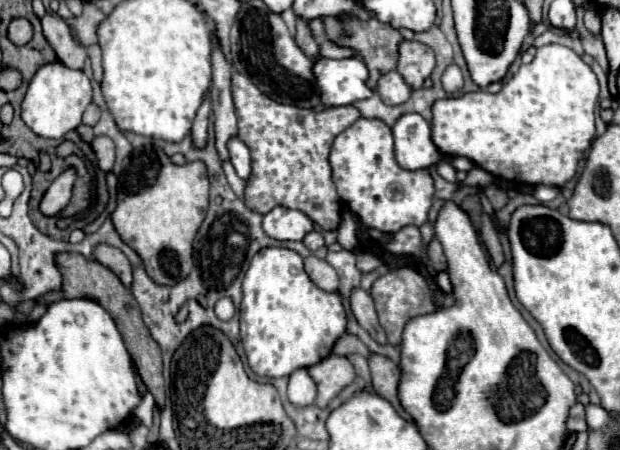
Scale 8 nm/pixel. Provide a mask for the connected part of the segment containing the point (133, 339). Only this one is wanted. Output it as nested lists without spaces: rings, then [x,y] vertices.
[[[59,252],[55,256],[55,262],[63,274],[63,296],[65,298],[89,298],[95,300],[97,304],[101,304],[117,322],[119,332],[123,334],[125,346],[129,350],[129,354],[133,356],[137,370],[143,378],[143,382],[147,384],[147,388],[153,392],[155,402],[159,404],[159,408],[163,408],[165,404],[165,390],[163,390],[163,364],[161,364],[161,348],[157,346],[157,342],[153,342],[153,336],[149,334],[149,328],[145,326],[143,318],[141,318],[141,310],[137,306],[137,300],[133,298],[131,290],[127,286],[121,284],[121,280],[107,268],[101,266],[97,260],[93,258],[85,258],[83,254],[69,254],[69,252]]]

